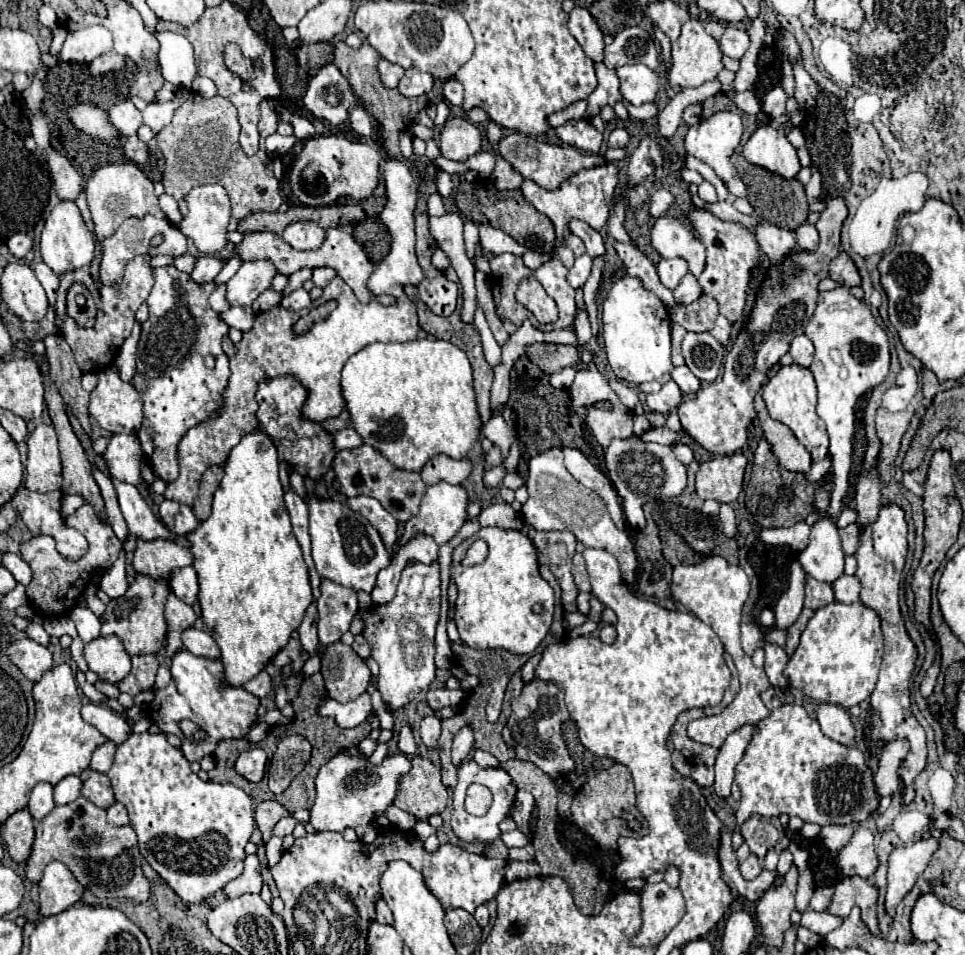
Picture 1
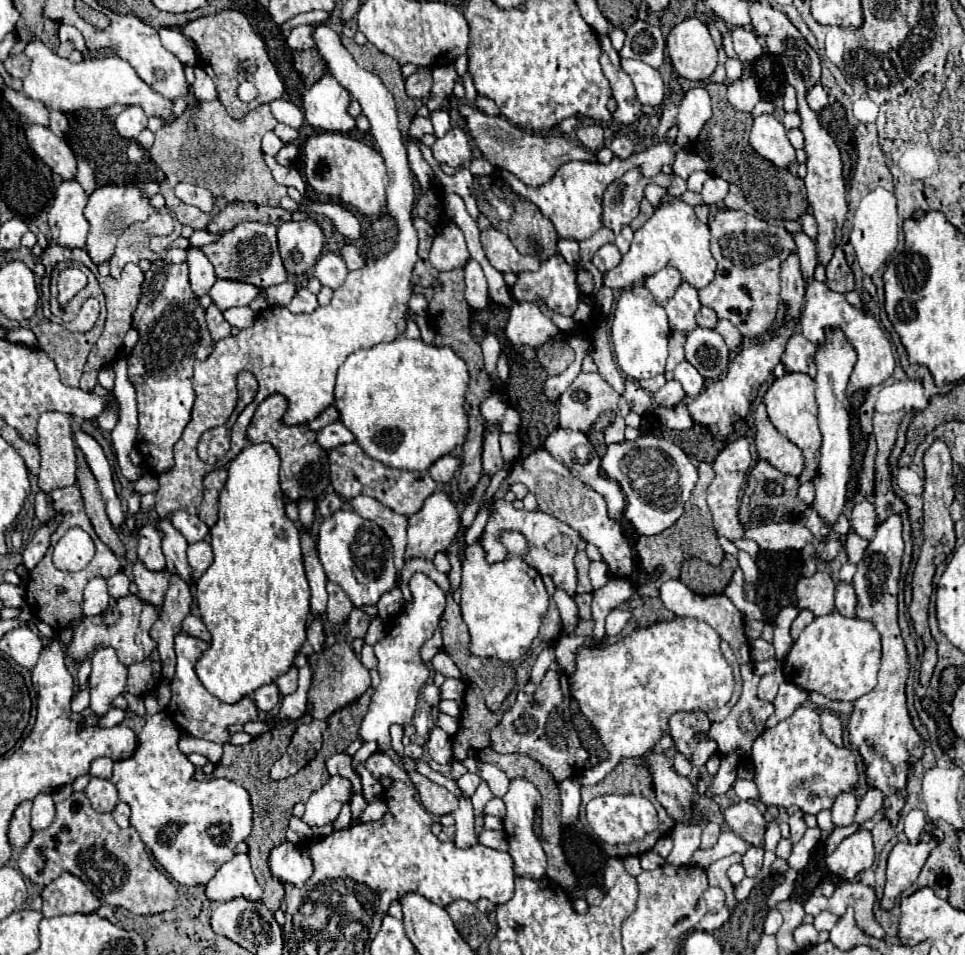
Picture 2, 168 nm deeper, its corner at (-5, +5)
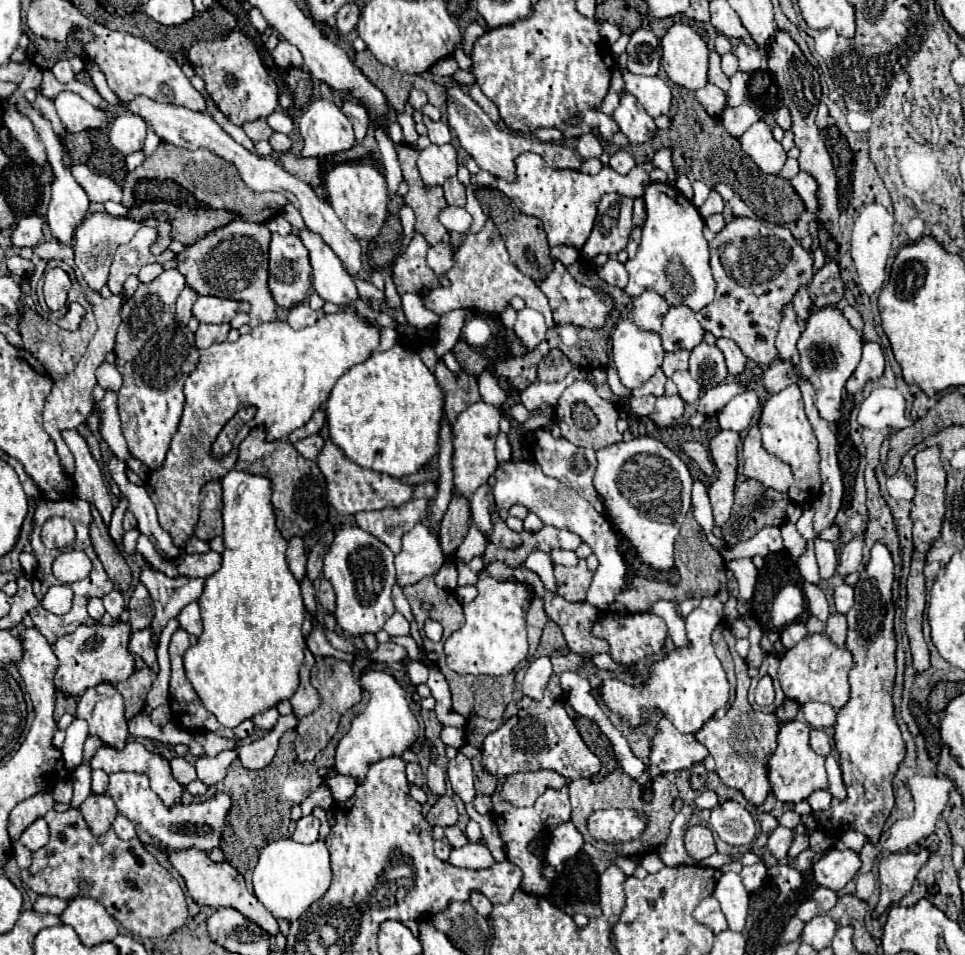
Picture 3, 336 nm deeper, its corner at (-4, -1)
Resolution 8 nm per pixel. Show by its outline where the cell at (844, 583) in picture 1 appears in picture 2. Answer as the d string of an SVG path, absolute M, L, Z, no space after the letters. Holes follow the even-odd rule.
M837 583L837 589L835 589L835 611L845 615L845 617L853 617L855 615L855 603L857 603L857 597L855 597L853 585Z

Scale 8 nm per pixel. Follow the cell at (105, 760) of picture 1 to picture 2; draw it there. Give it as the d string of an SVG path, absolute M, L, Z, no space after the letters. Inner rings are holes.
M99 757L91 763L91 771L89 775L91 777L101 777L101 779L109 779L111 777L111 771L113 771L113 761L109 757Z

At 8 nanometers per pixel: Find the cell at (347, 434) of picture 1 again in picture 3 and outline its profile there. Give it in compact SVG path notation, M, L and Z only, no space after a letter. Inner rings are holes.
M316 433L316 435L310 435L310 437L306 437L306 439L300 439L298 443L294 443L294 447L298 449L298 453L300 453L302 457L306 457L306 459L316 459L318 453L322 451L322 447L324 447L324 437L322 437L320 433Z

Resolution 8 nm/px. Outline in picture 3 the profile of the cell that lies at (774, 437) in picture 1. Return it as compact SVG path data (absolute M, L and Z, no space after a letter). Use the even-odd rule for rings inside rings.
M752 425L744 439L744 475L754 477L764 487L772 487L776 491L788 491L788 487L794 483L790 465L764 449L758 425Z

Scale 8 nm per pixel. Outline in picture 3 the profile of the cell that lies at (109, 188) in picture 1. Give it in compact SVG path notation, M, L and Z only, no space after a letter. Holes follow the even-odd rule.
M96 211L96 213L90 213L78 227L76 227L76 233L74 233L74 251L76 251L76 265L78 269L82 271L86 283L100 291L104 285L106 285L106 279L108 279L108 269L110 269L110 263L112 263L112 257L114 257L114 251L118 245L122 243L128 243L134 233L142 227L140 221L132 221L132 219L124 219L124 217L114 217L106 211Z

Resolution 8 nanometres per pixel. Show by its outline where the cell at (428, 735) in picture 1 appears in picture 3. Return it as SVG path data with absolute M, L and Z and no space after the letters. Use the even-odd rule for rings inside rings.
M430 763L426 771L428 787L434 795L444 795L446 793L446 771L438 763Z

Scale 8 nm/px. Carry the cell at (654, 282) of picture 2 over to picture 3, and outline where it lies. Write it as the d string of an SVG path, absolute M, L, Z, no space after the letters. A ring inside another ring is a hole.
M644 291L632 301L632 319L646 331L660 331L662 317L668 311L666 299L656 291Z

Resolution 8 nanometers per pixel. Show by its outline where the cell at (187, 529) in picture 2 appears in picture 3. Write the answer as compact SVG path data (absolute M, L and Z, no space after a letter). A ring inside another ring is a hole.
M192 535L192 537L186 539L184 551L186 551L186 553L206 553L206 551L210 551L210 547L208 547L206 541L202 541L202 539L198 539L196 535Z

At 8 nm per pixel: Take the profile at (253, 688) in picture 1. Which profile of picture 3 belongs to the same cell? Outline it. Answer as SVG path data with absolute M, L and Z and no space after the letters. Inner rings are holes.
M270 707L268 711L254 715L254 717L252 717L252 721L254 721L254 725L256 725L256 727L260 727L260 729L272 729L272 727L276 725L278 717L280 717L278 709L276 709L276 707Z

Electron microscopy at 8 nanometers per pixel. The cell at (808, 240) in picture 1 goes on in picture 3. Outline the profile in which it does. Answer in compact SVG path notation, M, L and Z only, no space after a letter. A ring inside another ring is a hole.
M800 285L800 289L796 291L792 303L794 303L794 309L796 309L796 313L798 313L798 321L806 321L808 309L810 309L810 305L812 305L810 295L808 295L808 285Z

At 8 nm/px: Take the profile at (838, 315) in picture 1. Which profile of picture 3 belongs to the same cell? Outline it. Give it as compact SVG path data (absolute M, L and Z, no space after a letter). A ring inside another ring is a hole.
M864 341L862 361L856 367L856 371L852 373L852 377L848 379L846 391L850 395L862 393L862 389L868 381L876 381L884 375L884 367L886 367L886 361L884 361L884 353L882 353L880 345L874 341Z

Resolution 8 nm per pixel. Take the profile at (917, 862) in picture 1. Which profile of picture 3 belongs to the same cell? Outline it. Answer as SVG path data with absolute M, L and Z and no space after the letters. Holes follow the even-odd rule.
M930 851L920 853L890 853L880 863L880 901L872 911L872 917L880 917L892 903L898 903L914 885L914 879L922 865L928 861Z

